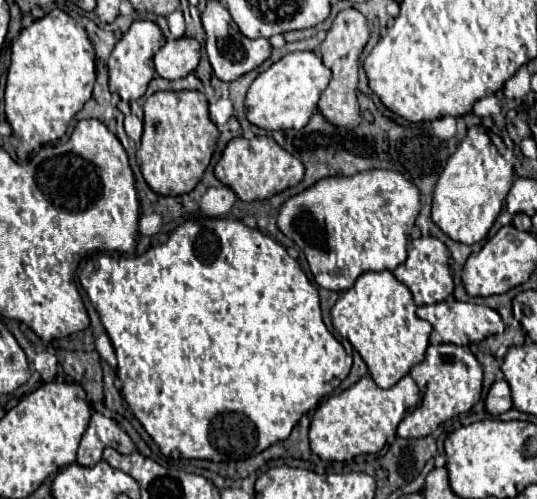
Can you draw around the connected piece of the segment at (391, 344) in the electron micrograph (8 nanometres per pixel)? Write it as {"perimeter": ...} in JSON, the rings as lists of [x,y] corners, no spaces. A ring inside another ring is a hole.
{"perimeter":[[[367,271],[363,273],[355,285],[343,293],[343,297],[333,305],[331,309],[331,323],[335,327],[335,331],[341,337],[347,337],[349,343],[359,351],[359,355],[363,357],[363,361],[369,367],[369,373],[373,377],[373,381],[381,387],[381,389],[389,389],[393,387],[401,377],[405,377],[413,365],[423,361],[423,355],[429,347],[429,335],[431,335],[431,325],[423,319],[419,319],[415,315],[415,303],[413,297],[409,293],[409,289],[399,283],[395,279],[395,275],[391,271]]]}

